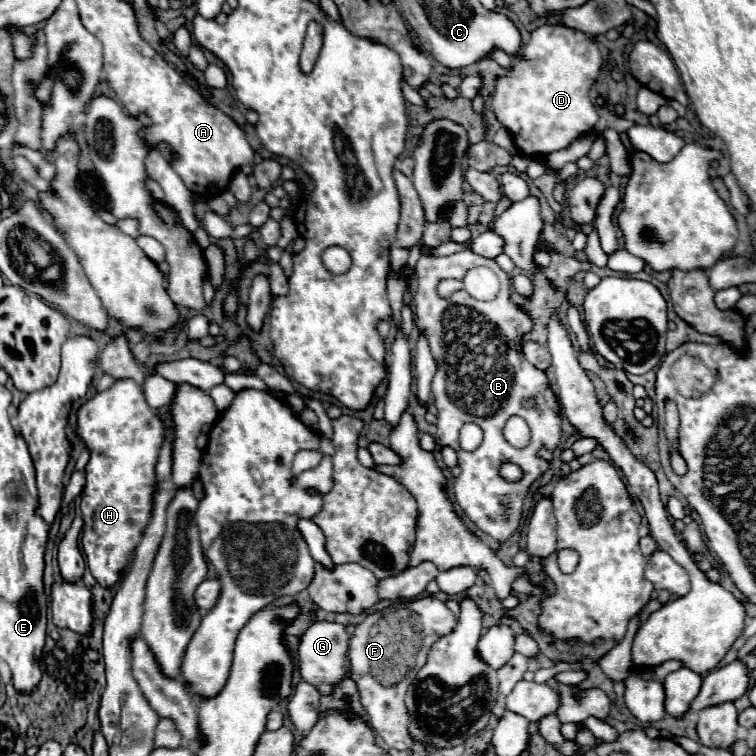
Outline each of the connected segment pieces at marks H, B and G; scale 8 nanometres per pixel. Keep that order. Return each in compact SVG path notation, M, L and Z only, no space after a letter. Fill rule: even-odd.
M116 380L108 390L98 392L78 410L78 436L92 448L92 458L86 464L86 486L82 492L80 508L84 516L84 554L90 572L102 586L112 586L118 574L124 570L132 556L132 550L142 538L152 512L154 496L154 466L158 462L158 452L164 442L164 424L156 412L146 404L142 388L132 380Z
M428 246L420 248L420 260L416 264L414 320L418 332L428 336L438 366L432 380L434 404L438 408L438 442L456 450L458 466L462 470L454 480L456 504L482 532L504 542L518 530L522 504L530 484L548 470L548 462L536 456L538 450L554 450L560 444L562 432L560 404L556 404L556 394L546 374L526 362L522 354L522 338L534 328L534 320L524 308L510 300L510 278L494 260L476 256L472 250L432 256L432 248ZM478 264L488 264L488 268L502 278L496 300L478 302L464 290L454 292L450 298L440 298L440 280L460 280L466 270ZM516 414L526 420L532 432L526 448L514 448L502 434L506 422ZM466 422L474 422L484 430L484 440L474 452L462 450L458 442L458 432ZM506 462L516 464L522 470L520 480L508 482L500 476L500 466ZM506 510L510 520L504 520Z
M316 622L312 624L300 638L298 638L298 668L302 674L302 680L314 684L320 688L320 692L330 692L330 684L336 684L342 680L342 662L344 654L348 650L348 634L342 624L336 622Z

